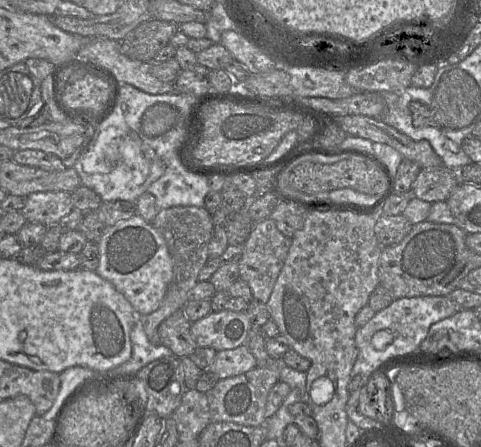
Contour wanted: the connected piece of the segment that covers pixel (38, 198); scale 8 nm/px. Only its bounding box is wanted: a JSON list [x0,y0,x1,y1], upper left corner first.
[21,191,74,226]

